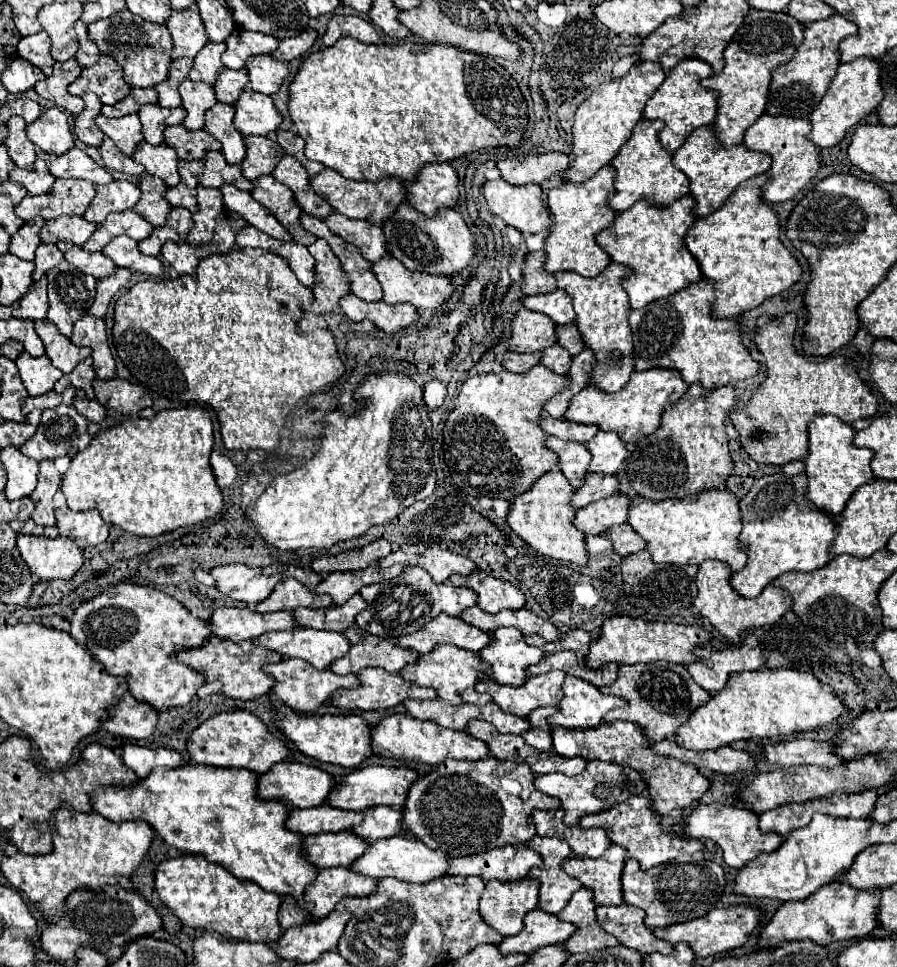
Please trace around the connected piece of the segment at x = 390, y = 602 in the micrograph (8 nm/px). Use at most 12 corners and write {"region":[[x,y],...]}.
{"region":[[421,567],[363,587],[357,625],[383,639],[419,631],[477,597]]}

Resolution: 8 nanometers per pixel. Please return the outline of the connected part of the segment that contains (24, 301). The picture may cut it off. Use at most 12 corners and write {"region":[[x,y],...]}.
{"region":[[47,279],[19,299],[15,319],[47,319]]}

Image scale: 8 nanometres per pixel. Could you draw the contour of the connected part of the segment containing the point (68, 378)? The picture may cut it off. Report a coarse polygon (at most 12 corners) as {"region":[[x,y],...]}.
{"region":[[83,359],[55,383],[55,391],[73,385],[95,399],[93,359]]}

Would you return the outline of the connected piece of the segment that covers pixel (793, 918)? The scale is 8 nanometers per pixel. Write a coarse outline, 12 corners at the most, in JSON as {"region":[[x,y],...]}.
{"region":[[819,887],[783,903],[755,949],[781,941],[863,939],[881,891]]}

